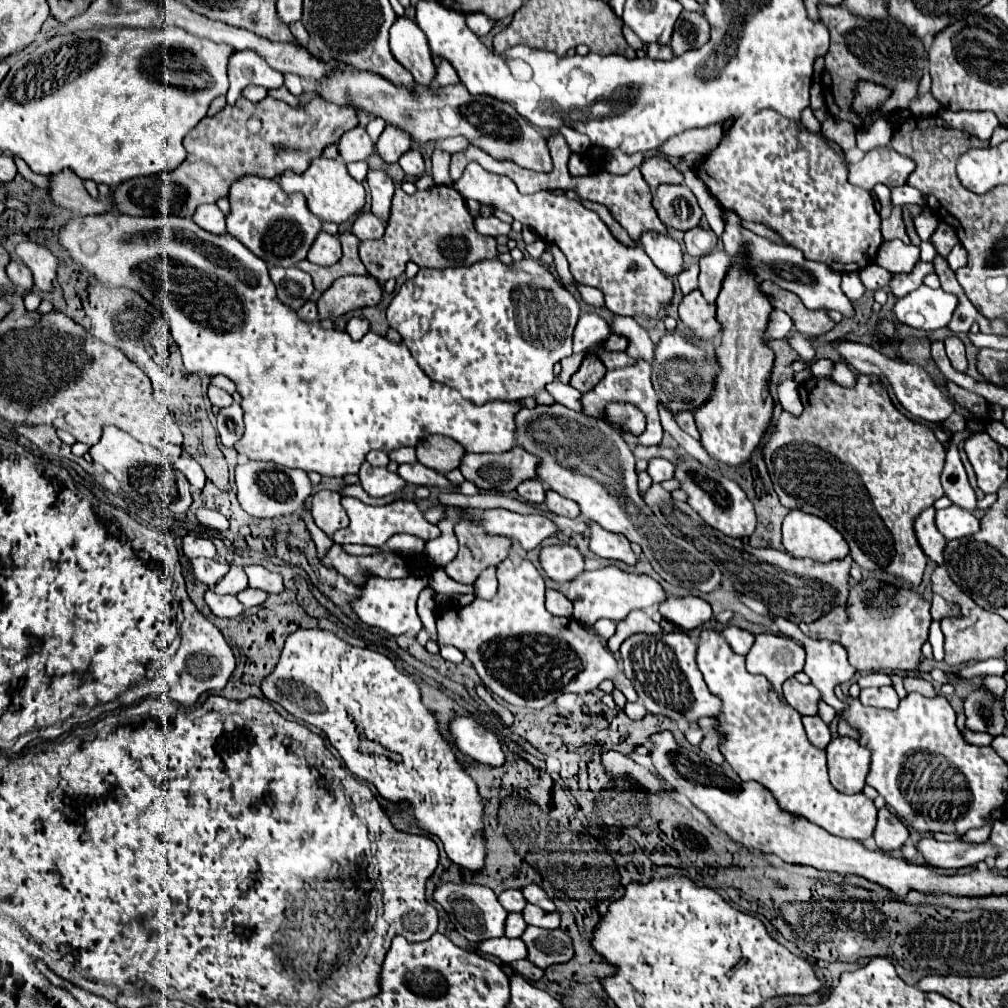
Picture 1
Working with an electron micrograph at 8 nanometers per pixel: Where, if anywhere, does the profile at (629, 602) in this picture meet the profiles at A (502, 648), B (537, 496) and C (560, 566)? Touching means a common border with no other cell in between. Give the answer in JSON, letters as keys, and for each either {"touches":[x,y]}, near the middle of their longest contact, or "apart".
{"A":{"touches":[581,623]},"B":"apart","C":{"touches":[575,577]}}

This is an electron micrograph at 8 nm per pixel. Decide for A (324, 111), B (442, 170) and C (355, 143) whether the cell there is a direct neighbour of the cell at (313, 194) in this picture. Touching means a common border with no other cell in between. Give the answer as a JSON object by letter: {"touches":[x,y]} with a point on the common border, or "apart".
{"A":{"touches":[301,171]},"B":"apart","C":{"touches":[342,159]}}

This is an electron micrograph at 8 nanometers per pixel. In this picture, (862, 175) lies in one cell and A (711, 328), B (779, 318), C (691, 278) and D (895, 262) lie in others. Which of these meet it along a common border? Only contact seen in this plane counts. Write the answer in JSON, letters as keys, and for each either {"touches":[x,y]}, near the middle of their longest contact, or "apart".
{"A":"apart","B":"apart","C":"apart","D":"apart"}

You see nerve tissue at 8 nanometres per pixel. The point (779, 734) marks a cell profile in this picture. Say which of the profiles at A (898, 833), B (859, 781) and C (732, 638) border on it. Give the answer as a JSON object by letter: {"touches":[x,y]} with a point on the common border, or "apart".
{"A":{"touches":[875,823]},"B":{"touches":[831,783]},"C":{"touches":[730,646]}}

